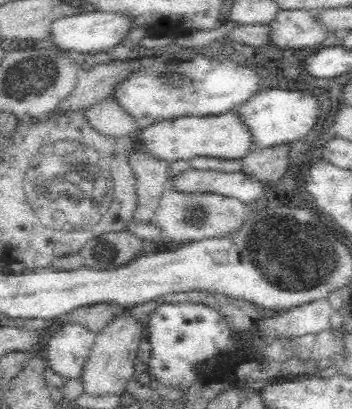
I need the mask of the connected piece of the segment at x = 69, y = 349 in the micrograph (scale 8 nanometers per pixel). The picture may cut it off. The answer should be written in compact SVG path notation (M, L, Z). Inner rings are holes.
M65 323L45 342L43 354L48 368L65 380L81 378L85 361L89 358L96 334L77 323Z

